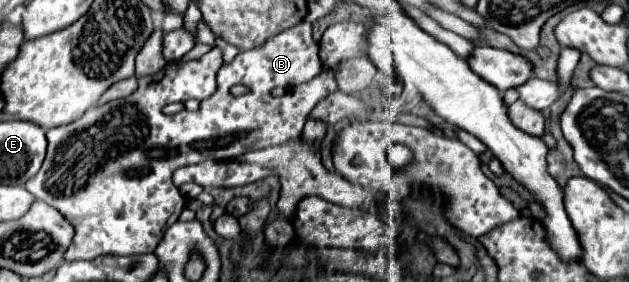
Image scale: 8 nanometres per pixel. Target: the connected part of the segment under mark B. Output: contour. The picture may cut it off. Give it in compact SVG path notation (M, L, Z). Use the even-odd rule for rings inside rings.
M304 20L281 34L277 34L275 38L267 40L267 44L261 44L253 50L239 52L233 64L223 64L221 48L215 46L211 52L207 52L199 60L167 62L157 74L139 78L137 90L129 94L127 98L111 100L101 106L91 106L79 120L47 130L47 142L49 142L47 158L41 170L31 180L27 180L25 188L37 200L43 200L45 204L59 210L67 218L67 222L73 226L75 236L63 260L93 260L101 254L133 256L133 254L153 252L155 242L161 240L163 232L171 224L175 224L181 210L185 208L185 198L181 196L179 188L171 182L173 172L181 166L197 164L209 158L211 160L231 160L231 158L241 156L249 148L257 150L257 148L277 146L291 138L299 138L303 132L305 115L315 108L315 104L321 98L337 90L334 72L329 68L335 68L337 62L345 58L365 56L365 40L363 40L365 28L367 26L355 24L355 22L333 24L325 30L318 45L312 37L312 24ZM235 84L247 86L248 93L245 96L233 96L229 90ZM273 86L281 86L281 88L295 86L295 88L293 92L287 92L285 96L275 98L269 94ZM191 98L197 98L197 100L205 98L197 112L179 112L175 116L163 114L165 104L185 102Z

